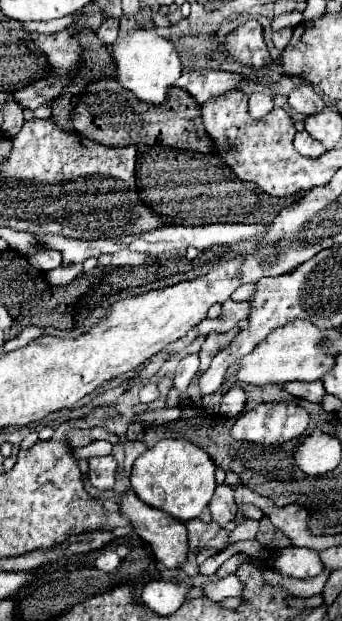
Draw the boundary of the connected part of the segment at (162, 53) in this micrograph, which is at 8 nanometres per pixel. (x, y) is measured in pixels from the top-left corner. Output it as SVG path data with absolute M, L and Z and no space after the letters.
M137 30L131 34L119 36L111 44L111 58L117 66L119 84L131 90L139 100L151 102L151 104L163 102L167 90L173 86L173 82L181 74L181 62L179 62L175 46L167 38L151 30Z

